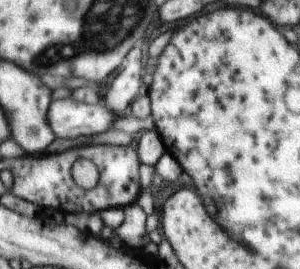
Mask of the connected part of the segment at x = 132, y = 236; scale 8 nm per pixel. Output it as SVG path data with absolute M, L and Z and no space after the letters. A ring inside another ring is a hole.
M134 202L128 208L122 208L123 222L112 232L118 237L120 243L124 243L124 247L143 249L144 243L144 221L146 214Z

